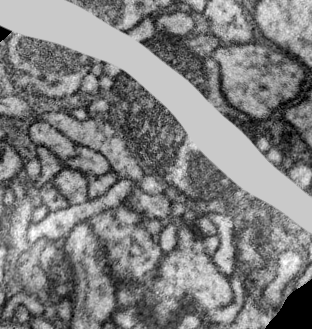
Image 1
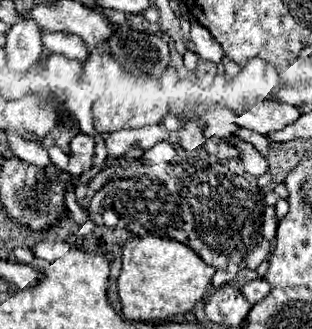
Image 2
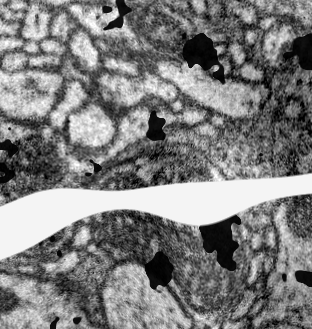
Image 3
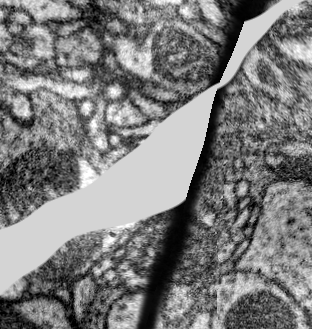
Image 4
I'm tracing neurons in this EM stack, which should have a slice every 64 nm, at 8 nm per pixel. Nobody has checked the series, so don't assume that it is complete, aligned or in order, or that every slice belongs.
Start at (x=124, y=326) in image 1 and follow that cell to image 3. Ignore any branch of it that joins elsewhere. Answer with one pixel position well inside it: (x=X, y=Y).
(x=88, y=58)

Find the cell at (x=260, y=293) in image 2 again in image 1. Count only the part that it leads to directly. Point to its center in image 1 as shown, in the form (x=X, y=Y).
(x=196, y=1)

